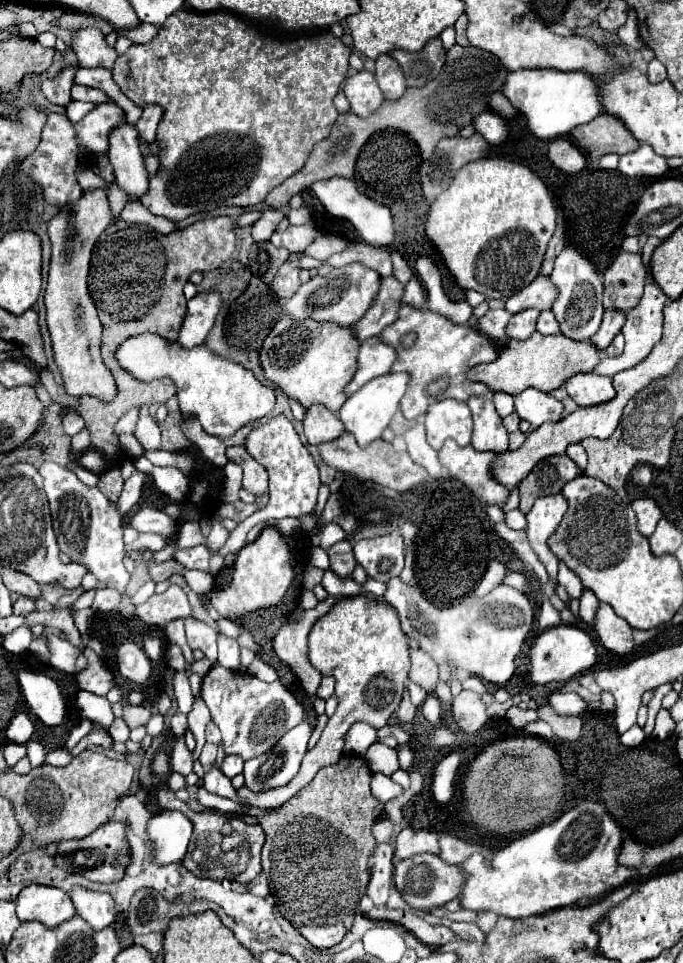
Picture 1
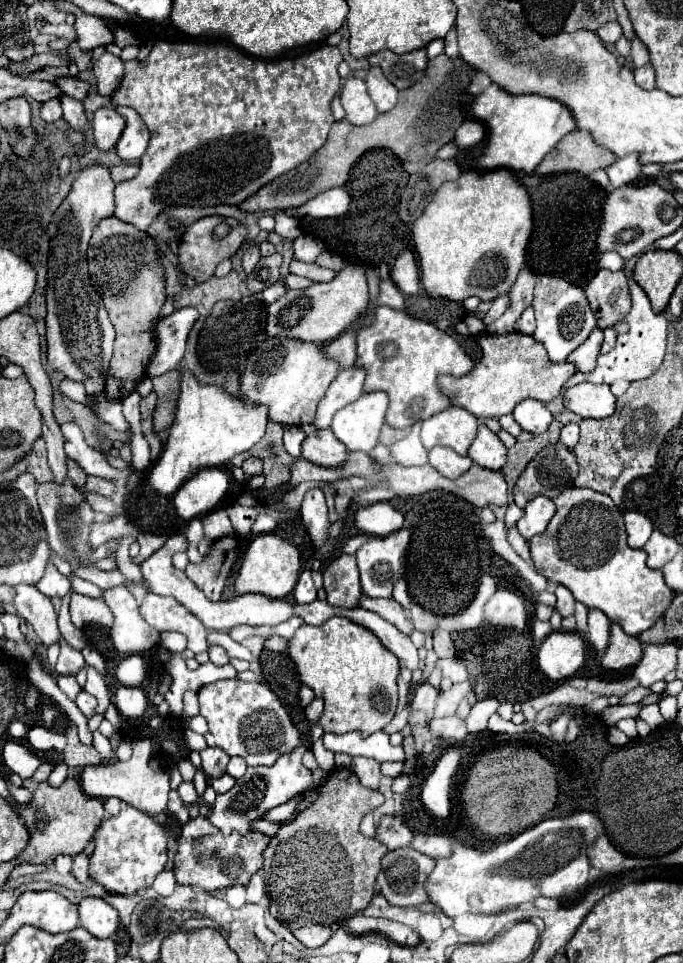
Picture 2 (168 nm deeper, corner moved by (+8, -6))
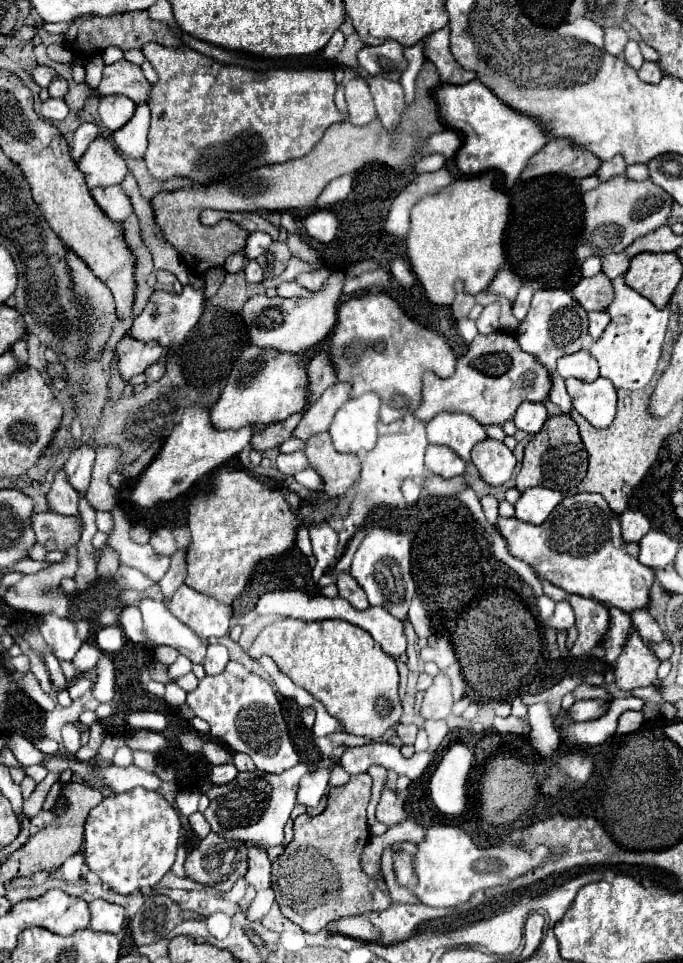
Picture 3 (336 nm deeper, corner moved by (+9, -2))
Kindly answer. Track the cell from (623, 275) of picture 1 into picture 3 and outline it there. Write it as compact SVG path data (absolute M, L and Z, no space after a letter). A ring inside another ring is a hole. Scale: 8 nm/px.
M602 272L592 278L582 278L572 288L572 296L584 310L606 310L612 298L612 282Z

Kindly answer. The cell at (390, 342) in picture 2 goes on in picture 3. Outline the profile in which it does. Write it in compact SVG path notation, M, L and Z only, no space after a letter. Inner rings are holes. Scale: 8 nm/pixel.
M364 294L344 302L338 310L336 326L322 344L322 350L330 356L338 382L352 384L352 398L366 392L380 396L380 420L384 424L418 408L420 380L424 372L430 370L440 378L448 378L456 368L456 356L446 338L408 318L388 294Z

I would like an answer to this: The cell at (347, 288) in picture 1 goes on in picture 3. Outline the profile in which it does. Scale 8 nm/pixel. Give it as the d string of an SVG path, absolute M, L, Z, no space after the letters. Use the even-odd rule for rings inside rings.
M332 272L326 284L308 298L268 298L266 294L252 296L242 308L242 320L246 324L250 344L292 354L304 354L310 348L318 348L336 324L336 304L342 296L342 282L344 274Z

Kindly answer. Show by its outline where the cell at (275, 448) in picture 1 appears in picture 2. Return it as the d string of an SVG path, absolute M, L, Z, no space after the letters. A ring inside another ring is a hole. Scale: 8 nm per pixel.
M313 488L313 490L305 492L301 516L303 516L303 524L309 532L315 548L321 548L329 538L329 518L327 518L325 496L321 490Z

